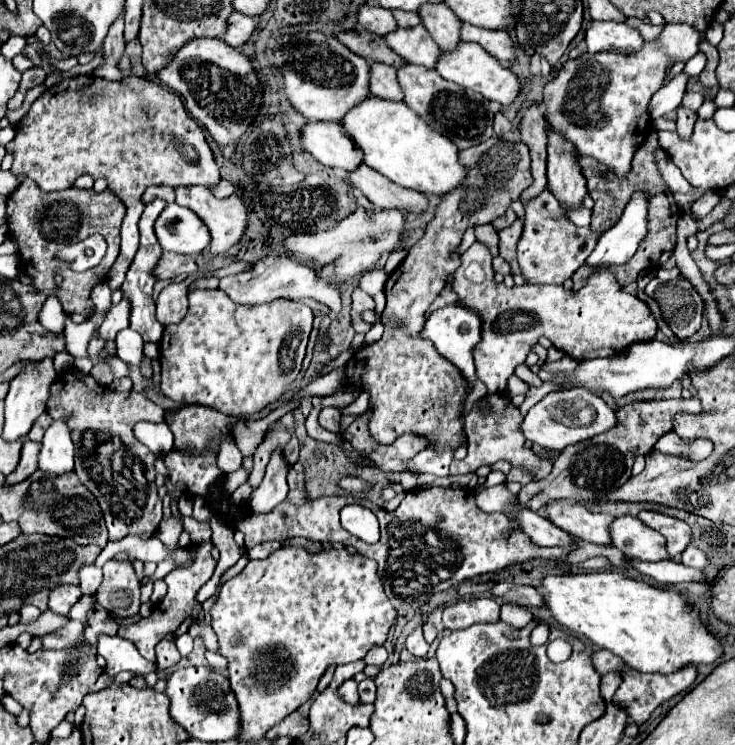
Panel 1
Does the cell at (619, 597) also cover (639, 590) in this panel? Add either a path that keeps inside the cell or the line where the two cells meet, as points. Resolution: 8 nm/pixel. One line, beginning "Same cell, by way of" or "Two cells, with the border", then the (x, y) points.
Same cell, by way of (627, 598)

